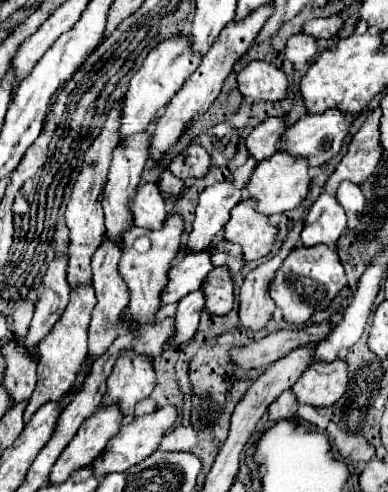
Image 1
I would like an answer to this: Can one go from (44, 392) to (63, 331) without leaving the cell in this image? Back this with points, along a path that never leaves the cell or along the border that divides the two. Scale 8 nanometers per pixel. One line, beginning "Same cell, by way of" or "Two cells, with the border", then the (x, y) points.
Same cell, by way of (59, 353)

